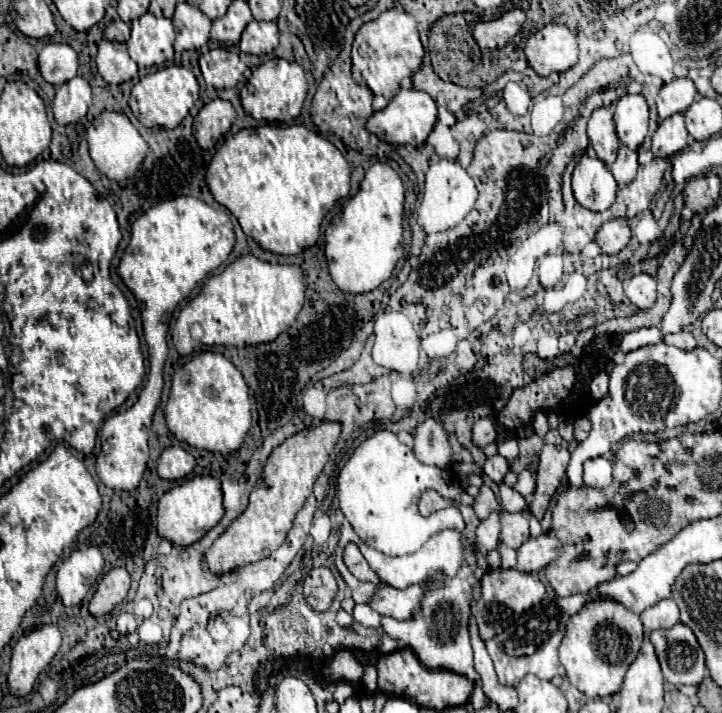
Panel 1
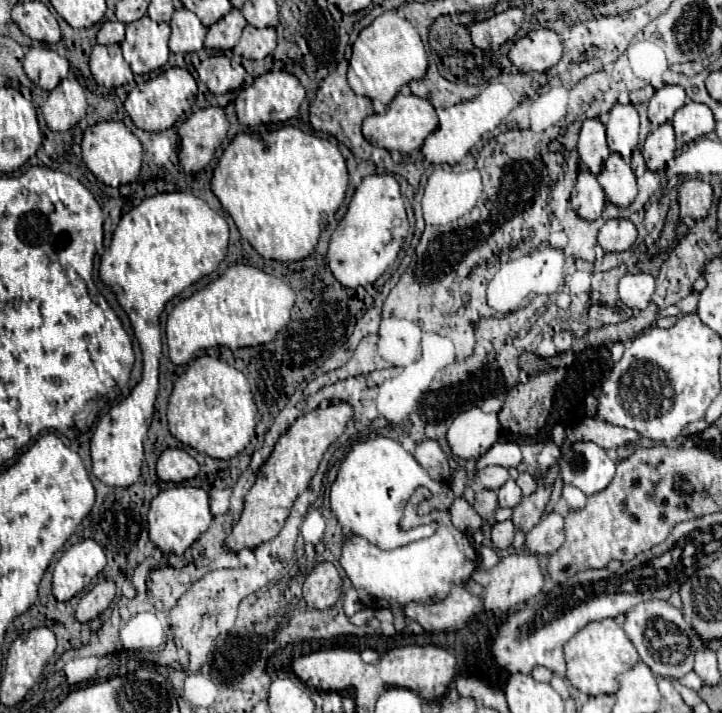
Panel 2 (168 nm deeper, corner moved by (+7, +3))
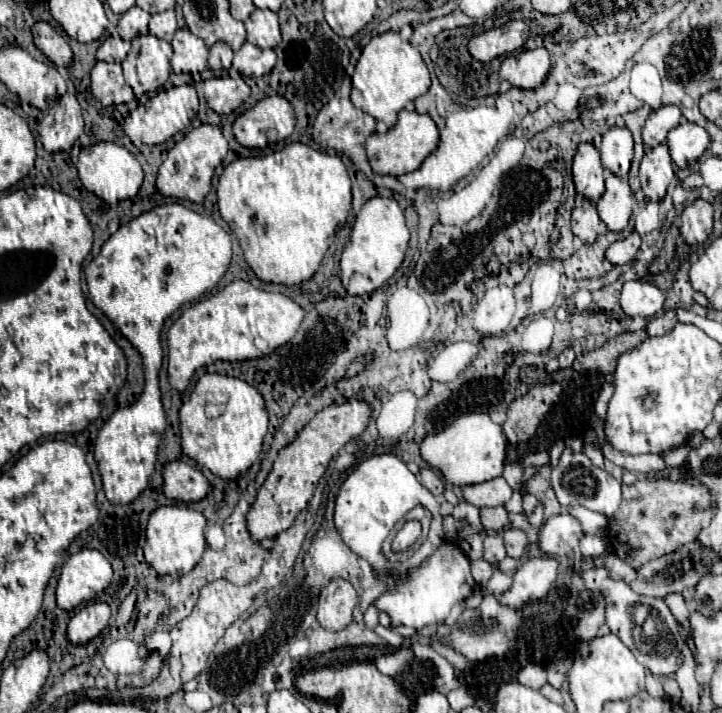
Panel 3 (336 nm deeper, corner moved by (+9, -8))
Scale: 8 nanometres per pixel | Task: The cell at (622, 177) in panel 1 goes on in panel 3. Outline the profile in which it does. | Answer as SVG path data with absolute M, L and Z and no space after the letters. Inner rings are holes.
M605 172L605 194L595 202L595 208L599 212L599 218L607 224L609 230L621 232L635 208L635 194L629 188L629 182Z

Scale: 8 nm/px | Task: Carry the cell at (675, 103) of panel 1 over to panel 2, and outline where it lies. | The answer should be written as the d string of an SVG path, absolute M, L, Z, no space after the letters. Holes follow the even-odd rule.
M665 85L663 89L655 91L653 99L649 101L649 121L653 127L659 127L675 115L677 109L685 105L685 91L679 85Z

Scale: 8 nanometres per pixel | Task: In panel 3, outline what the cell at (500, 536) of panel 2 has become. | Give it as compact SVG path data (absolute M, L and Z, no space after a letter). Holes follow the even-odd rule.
M487 536L485 538L485 552L483 552L483 558L489 562L489 564L497 564L501 562L507 554L505 554L505 542L501 536Z

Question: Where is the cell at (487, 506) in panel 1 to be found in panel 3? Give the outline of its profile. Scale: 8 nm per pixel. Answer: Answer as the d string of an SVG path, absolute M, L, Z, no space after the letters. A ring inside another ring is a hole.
M503 506L495 508L481 508L481 524L487 532L501 532L509 526L507 510Z

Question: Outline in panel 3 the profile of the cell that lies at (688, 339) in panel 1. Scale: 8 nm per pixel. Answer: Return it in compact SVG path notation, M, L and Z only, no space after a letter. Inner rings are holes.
M667 310L665 314L653 318L647 322L647 334L649 336L663 336L665 332L669 332L673 326L677 324L675 320L675 310Z

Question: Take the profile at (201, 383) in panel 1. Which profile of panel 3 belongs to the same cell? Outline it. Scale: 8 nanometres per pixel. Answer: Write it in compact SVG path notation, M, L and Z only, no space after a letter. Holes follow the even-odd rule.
M203 374L189 400L179 410L179 430L181 448L199 466L209 468L215 476L231 480L243 474L261 452L263 436L267 434L267 410L261 394L239 378L229 378L223 374ZM217 404L225 406L223 414L217 418L205 416L205 406Z

